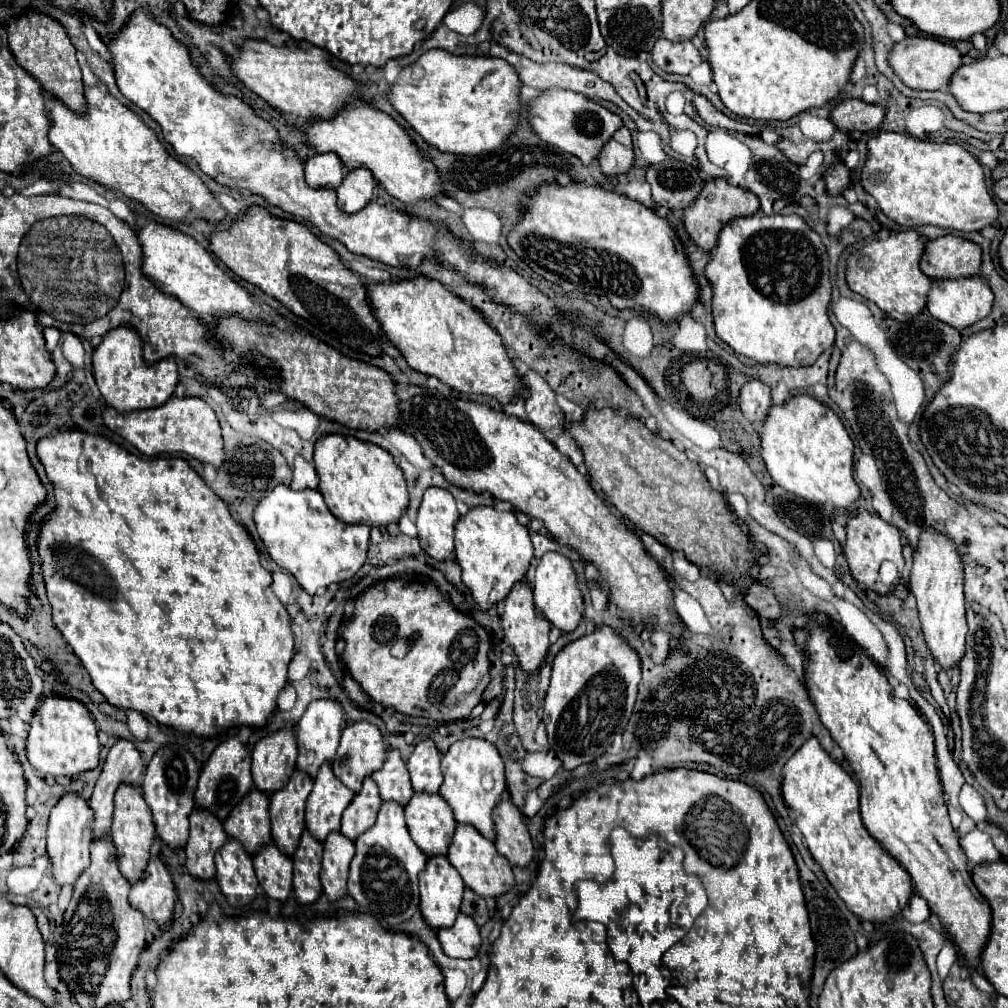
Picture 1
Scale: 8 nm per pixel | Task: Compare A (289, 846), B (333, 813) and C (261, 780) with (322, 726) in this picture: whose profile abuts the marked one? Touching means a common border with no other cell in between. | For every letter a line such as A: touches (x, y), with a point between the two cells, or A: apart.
A: touches (305, 771)
B: touches (320, 767)
C: touches (297, 746)

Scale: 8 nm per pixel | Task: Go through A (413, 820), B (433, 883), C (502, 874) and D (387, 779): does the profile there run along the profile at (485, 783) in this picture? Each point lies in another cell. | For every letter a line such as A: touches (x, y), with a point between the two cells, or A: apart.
A: touches (450, 806)
B: apart
C: touches (476, 830)
D: apart

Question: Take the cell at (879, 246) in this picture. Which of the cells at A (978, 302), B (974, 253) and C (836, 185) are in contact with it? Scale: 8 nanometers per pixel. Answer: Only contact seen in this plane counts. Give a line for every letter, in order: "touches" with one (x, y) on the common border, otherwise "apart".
A: touches (927, 294)
B: touches (921, 262)
C: apart

